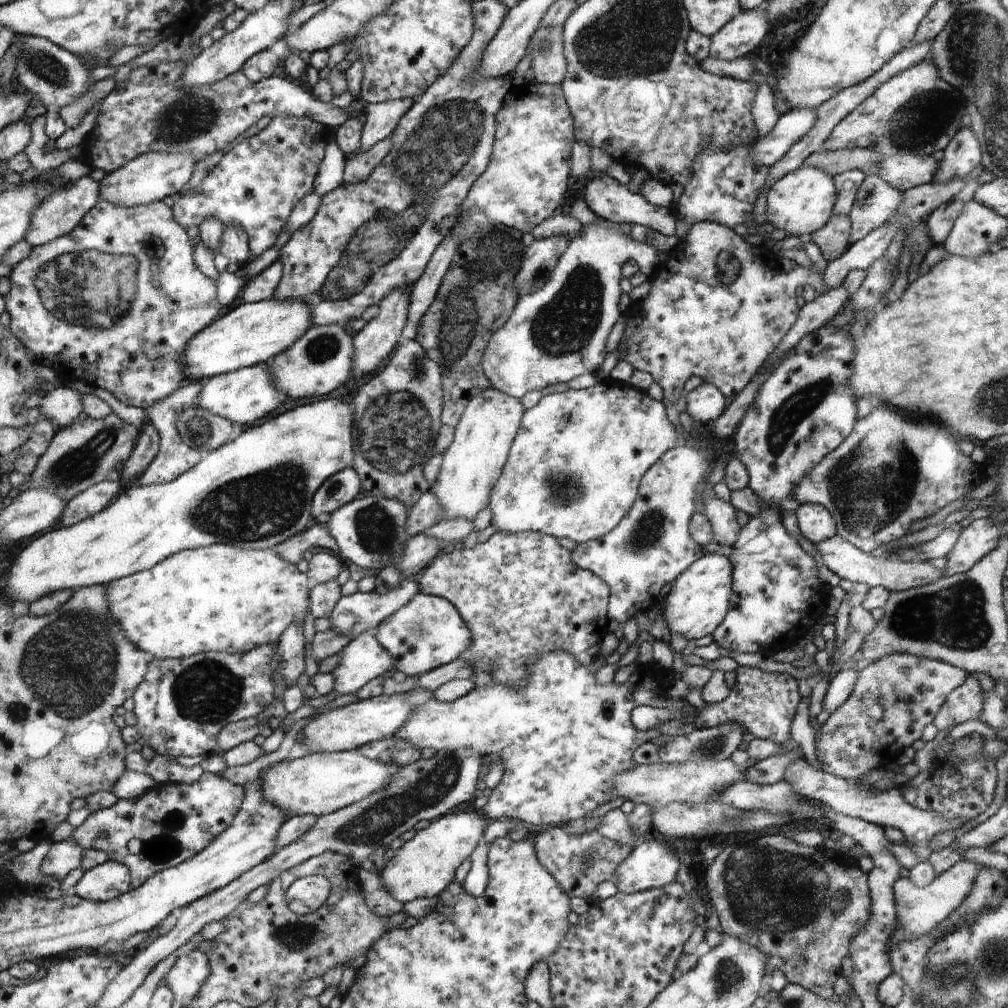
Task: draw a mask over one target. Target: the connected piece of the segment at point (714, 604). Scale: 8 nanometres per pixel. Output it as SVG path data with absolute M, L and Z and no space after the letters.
M706 553L674 584L660 615L671 632L683 634L688 641L712 635L730 609L733 567L724 554Z

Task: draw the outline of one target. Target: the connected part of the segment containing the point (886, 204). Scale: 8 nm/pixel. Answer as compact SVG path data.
M878 174L866 175L850 210L849 245L865 239L870 232L884 225L897 212L903 195Z

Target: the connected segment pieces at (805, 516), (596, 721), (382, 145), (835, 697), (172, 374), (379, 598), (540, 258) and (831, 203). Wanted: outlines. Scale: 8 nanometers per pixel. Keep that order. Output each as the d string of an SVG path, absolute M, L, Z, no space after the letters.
M817 503L801 504L797 511L798 529L811 542L820 543L836 534L834 518L824 505Z
M613 633L607 635L602 642L598 659L586 665L579 663L572 653L561 649L546 652L527 669L527 683L519 689L512 685L489 682L485 687L476 686L469 694L452 703L442 703L432 698L425 704L416 706L417 710L396 736L411 741L421 750L433 748L436 751L456 751L471 747L482 756L500 755L504 764L504 776L487 798L487 804L482 810L491 822L507 819L546 829L546 826L559 827L577 819L591 817L594 810L611 800L614 778L638 766L633 760L638 747L662 735L678 737L700 729L687 722L686 717L677 717L670 720L668 726L658 726L648 731L634 728L630 715L636 706L664 708L690 717L696 717L697 712L686 698L673 699L667 694L671 682L670 671L655 661L638 664L636 671L632 672L624 684L598 684L596 673L616 657L618 644L619 640Z
M391 136L378 142L368 151L360 151L354 154L345 163L344 181L345 183L358 183L364 181L372 170L385 160L386 154L391 150Z
M856 667L852 670L840 670L834 678L829 680L830 688L824 696L824 702L818 709L831 714L843 707L856 688L856 683L859 680L859 672Z
M101 199L74 232L49 244L33 247L32 254L15 266L11 277L12 290L6 296L7 311L12 319L10 328L34 353L38 364L49 367L59 376L88 389L106 388L125 404L146 410L152 409L188 384L191 379L188 374L187 349L201 333L204 333L204 330L212 327L227 311L220 305L217 282L198 270L196 260L194 260L194 250L188 230L178 222L173 208L170 208L166 202L159 201L150 205L126 207Z
M410 578L402 581L396 589L390 590L386 595L380 595L376 592L362 593L361 591L342 595L333 612L329 615L331 628L339 634L352 639L356 639L365 631L373 633L382 620L387 616L395 614L403 605L408 604L419 591L417 579Z
M564 231L552 237L534 241L527 248L522 268L515 277L517 293L524 297L537 292L547 284L571 236L569 231Z
M803 165L799 170L778 179L773 185L768 189L766 216L767 222L772 223L776 229L800 237L803 234L814 235L829 223L837 200L837 191L834 180L828 173L812 165Z

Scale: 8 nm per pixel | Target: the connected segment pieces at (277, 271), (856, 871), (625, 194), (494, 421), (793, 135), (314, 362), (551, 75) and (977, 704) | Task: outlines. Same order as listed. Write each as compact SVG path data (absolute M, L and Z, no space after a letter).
M278 260L258 277L250 280L242 292L241 301L256 303L274 297L274 292L281 282L283 264Z
M780 834L750 840L754 842L748 846L726 846L707 868L708 896L719 919L719 929L760 949L769 958L770 974L780 969L788 983L802 986L821 998L832 998L842 958L848 954L848 942L871 916L870 872L862 872L859 860L841 853L834 845L809 848Z
M610 176L602 178L594 178L584 189L585 201L597 217L615 224L639 224L645 226L646 229L653 229L654 232L666 232L668 236L673 236L676 229L676 218L672 214L668 214L666 207L656 207L649 204L641 194L633 194L628 186L620 184Z
M495 387L478 392L469 401L462 420L455 427L453 442L442 455L438 479L430 486L445 510L443 520L464 517L472 521L482 508L488 506L488 498L504 471L508 450L520 429L524 412L520 399Z
M790 109L777 121L776 127L765 138L757 139L751 148L751 157L766 167L774 167L806 135L817 122L815 109Z
M338 324L312 325L290 349L268 364L275 378L275 387L294 400L328 396L338 386L346 384L352 374L352 360L355 360L354 335L348 328Z
M541 24L530 38L527 54L532 56L532 70L538 83L549 83L550 85L561 84L567 72L567 63L563 54L562 27L542 27Z
M969 676L962 687L950 692L947 701L942 704L940 711L934 718L933 724L938 731L948 727L953 728L967 720L980 719L984 709L986 693L981 685Z

